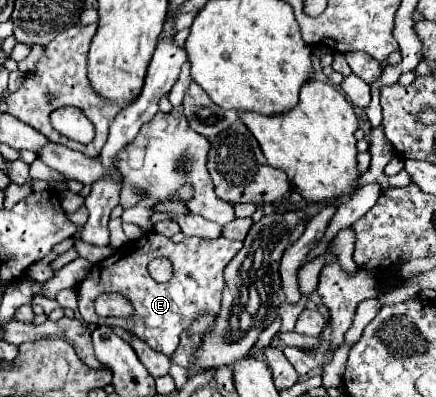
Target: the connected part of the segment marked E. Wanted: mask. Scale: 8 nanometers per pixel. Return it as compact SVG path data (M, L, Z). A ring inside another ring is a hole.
M147 232L135 242L127 242L125 246L117 248L107 260L101 260L95 264L89 274L81 280L77 286L77 298L79 298L79 312L81 318L87 324L97 326L117 326L117 318L99 318L93 310L93 302L103 292L117 292L125 296L133 306L133 316L127 316L121 320L121 326L141 338L149 344L149 348L171 354L175 352L179 344L179 336L191 320L199 312L211 312L217 316L219 304L221 304L221 292L223 292L223 268L233 260L233 256L241 250L243 242L219 238L219 240L195 240L195 238L183 238L179 244L171 242L167 236L161 236L157 232ZM153 258L169 258L173 262L173 278L167 284L155 282L149 272L147 264Z

